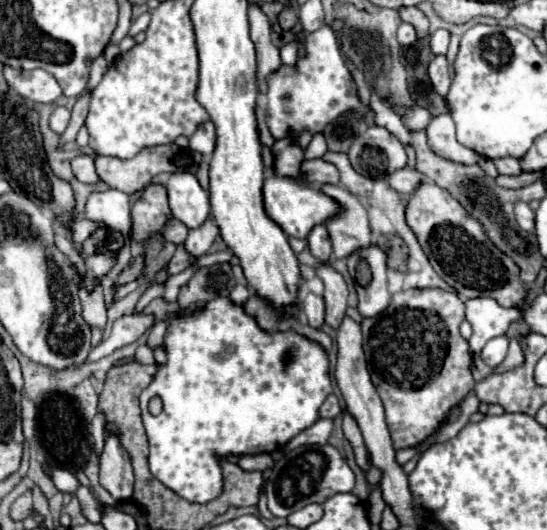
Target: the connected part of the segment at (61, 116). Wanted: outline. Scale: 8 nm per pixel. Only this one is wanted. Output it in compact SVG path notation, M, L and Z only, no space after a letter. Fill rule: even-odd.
M56 107L50 115L50 129L60 135L60 133L64 133L68 121L70 121L70 111L66 107Z

